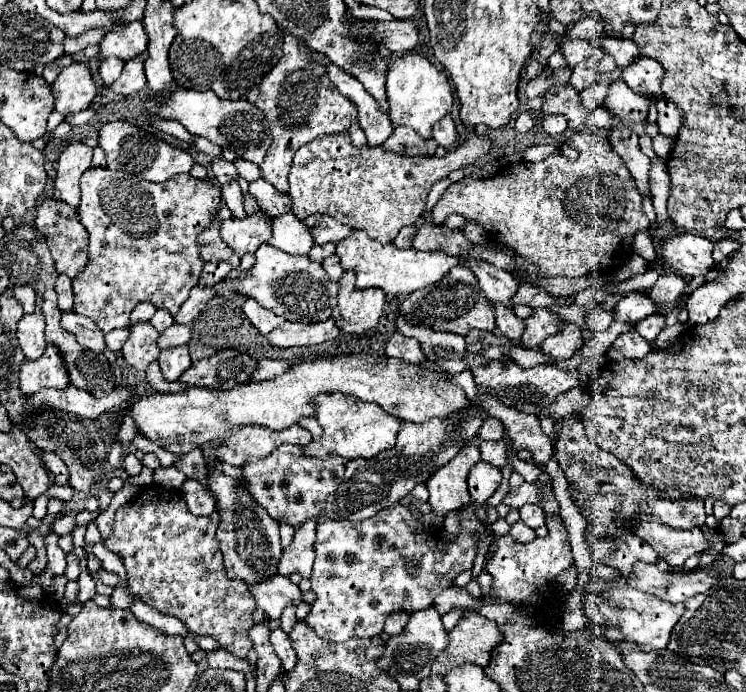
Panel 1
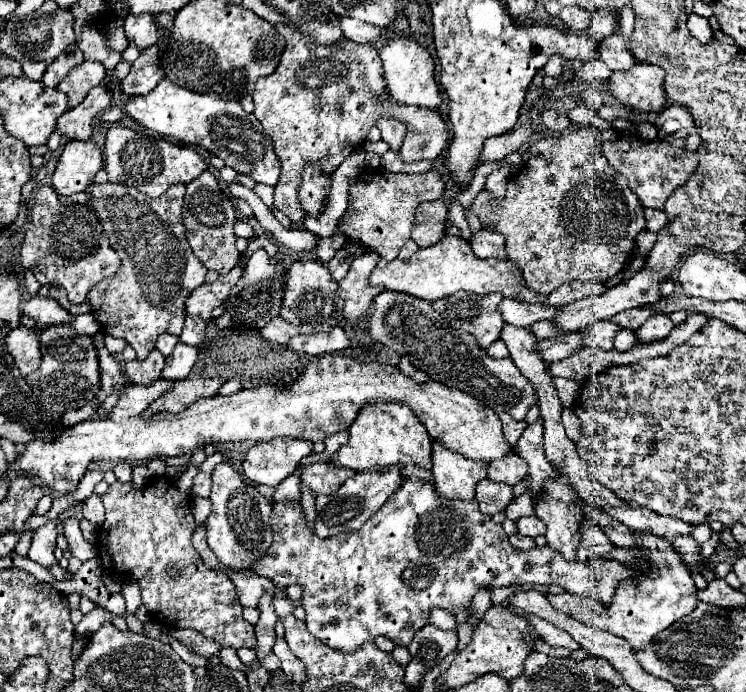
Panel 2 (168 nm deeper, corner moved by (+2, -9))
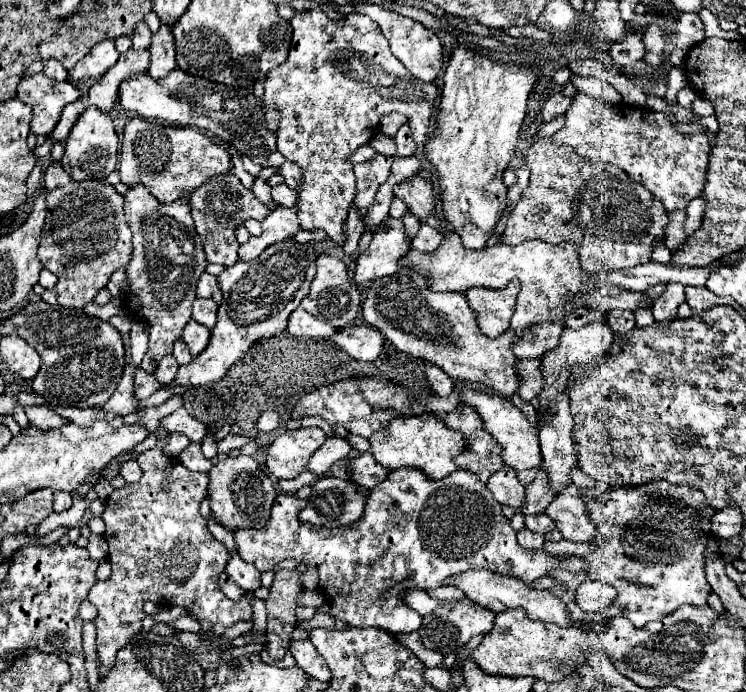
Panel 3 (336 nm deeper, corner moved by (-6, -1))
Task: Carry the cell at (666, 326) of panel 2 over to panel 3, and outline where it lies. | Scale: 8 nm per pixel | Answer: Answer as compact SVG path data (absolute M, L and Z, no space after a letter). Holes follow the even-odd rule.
M668 284L666 290L654 300L652 314L656 322L662 320L676 320L678 318L678 306L684 302L684 286L682 284Z

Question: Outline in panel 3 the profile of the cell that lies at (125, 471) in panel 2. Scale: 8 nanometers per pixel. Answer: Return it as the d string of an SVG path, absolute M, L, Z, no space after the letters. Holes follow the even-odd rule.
M128 460L128 462L122 466L120 476L122 476L126 482L130 482L130 484L132 484L132 482L138 482L140 476L142 476L138 462L136 462L136 460Z

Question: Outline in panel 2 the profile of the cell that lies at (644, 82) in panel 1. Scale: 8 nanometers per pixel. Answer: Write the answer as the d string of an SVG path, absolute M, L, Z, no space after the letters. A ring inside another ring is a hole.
M612 34L600 42L600 58L614 72L626 72L636 66L636 60L632 60L632 52L628 52L628 44L620 34Z

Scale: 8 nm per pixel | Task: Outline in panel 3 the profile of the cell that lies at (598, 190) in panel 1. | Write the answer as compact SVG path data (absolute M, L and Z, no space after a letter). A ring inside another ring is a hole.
M550 138L532 144L525 159L530 169L528 190L522 194L522 198L516 202L516 208L508 216L502 242L516 245L532 238L540 238L552 244L572 242L580 252L582 268L592 274L632 268L652 260L652 250L658 242L664 240L670 220L662 202L654 198L642 184L628 180L628 174L620 172L620 168L612 164L588 164L586 160L580 160L580 156L576 156L570 146L556 144Z

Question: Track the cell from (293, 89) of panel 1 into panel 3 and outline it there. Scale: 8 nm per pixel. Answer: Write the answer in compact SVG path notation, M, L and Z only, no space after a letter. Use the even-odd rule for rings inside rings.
M306 10L306 12L298 12L294 18L292 18L292 28L294 28L294 36L292 36L292 46L290 46L290 54L288 54L288 60L284 64L280 64L278 68L274 68L272 72L268 72L266 76L266 92L262 96L262 100L266 104L274 104L276 108L280 108L282 112L282 120L280 120L280 126L278 126L278 152L290 160L290 162L296 162L300 168L304 168L304 180L302 180L302 190L298 190L298 216L300 216L300 224L304 230L314 230L314 228L322 228L328 232L328 236L332 238L338 238L342 236L344 238L344 220L348 216L348 208L356 196L356 182L354 182L354 172L352 172L352 162L348 160L350 154L360 146L360 144L366 144L366 130L374 131L378 128L380 120L383 116L392 112L400 112L400 114L406 114L410 118L410 128L412 128L412 134L414 134L414 140L418 144L424 144L430 140L430 116L432 116L432 106L434 106L434 100L438 96L438 88L434 82L422 82L422 80L416 80L406 68L404 64L390 52L390 44L388 40L384 38L384 34L380 32L378 24L374 20L370 20L368 16L364 14L348 14L344 16L342 20L332 20L324 10Z

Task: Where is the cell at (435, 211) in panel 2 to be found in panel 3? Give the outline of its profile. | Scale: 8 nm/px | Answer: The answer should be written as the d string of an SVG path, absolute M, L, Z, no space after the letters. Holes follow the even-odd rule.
M414 174L414 176L406 178L404 182L396 184L396 186L394 186L394 194L396 194L402 202L406 202L408 208L410 208L416 216L420 216L420 218L430 216L432 210L434 210L434 204L436 204L432 184L430 184L428 180L424 180L424 178L420 180L418 174Z

